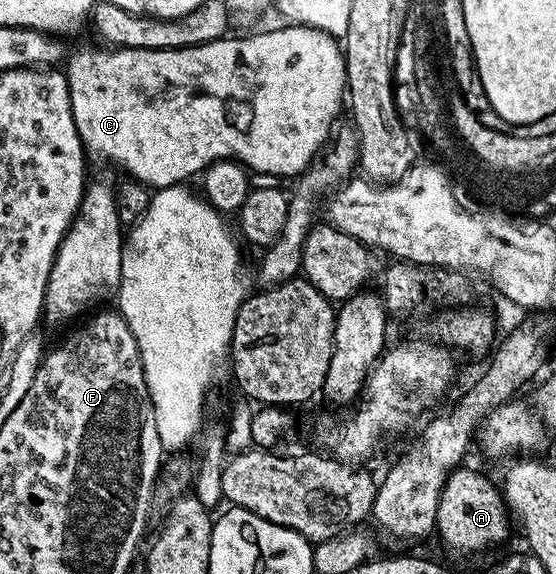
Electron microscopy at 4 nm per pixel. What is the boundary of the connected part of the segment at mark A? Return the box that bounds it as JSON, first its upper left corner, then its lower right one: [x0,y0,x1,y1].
[436,466,512,555]

